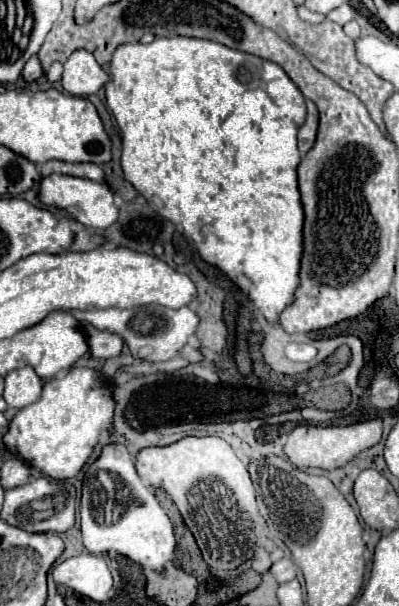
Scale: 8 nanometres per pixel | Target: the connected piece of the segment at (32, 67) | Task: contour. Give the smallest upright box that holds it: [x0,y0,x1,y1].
[23,55,43,81]

